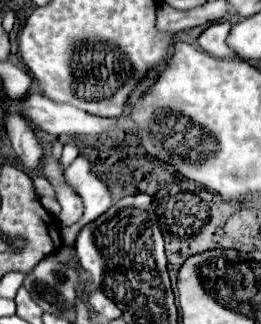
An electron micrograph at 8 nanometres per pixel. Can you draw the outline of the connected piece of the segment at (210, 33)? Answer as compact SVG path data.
M225 20L225 22L215 22L211 24L199 38L197 38L197 44L209 52L211 56L215 58L235 58L233 50L227 46L225 38L231 30L231 24Z

